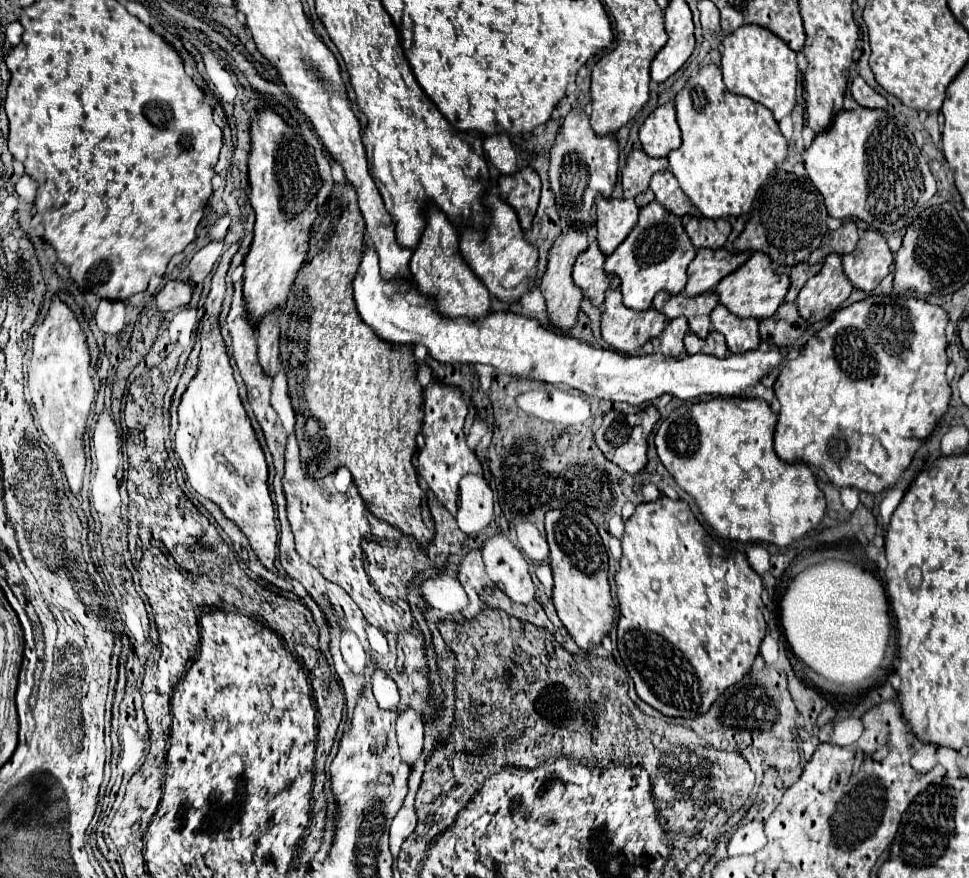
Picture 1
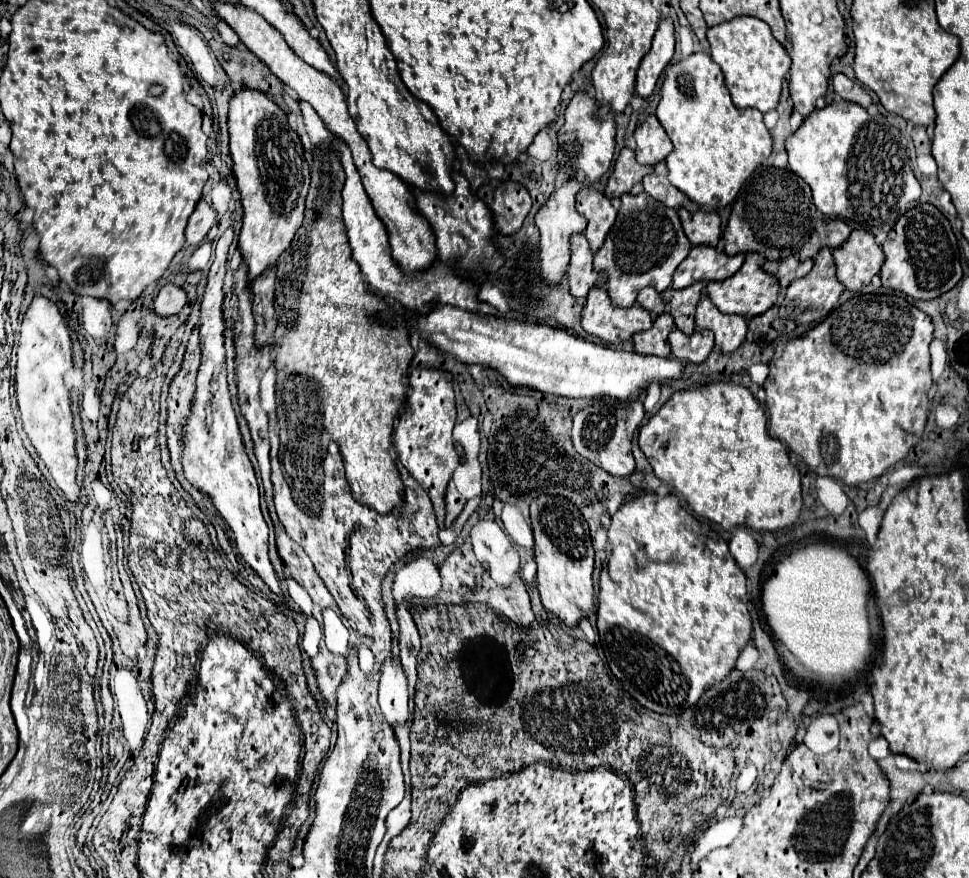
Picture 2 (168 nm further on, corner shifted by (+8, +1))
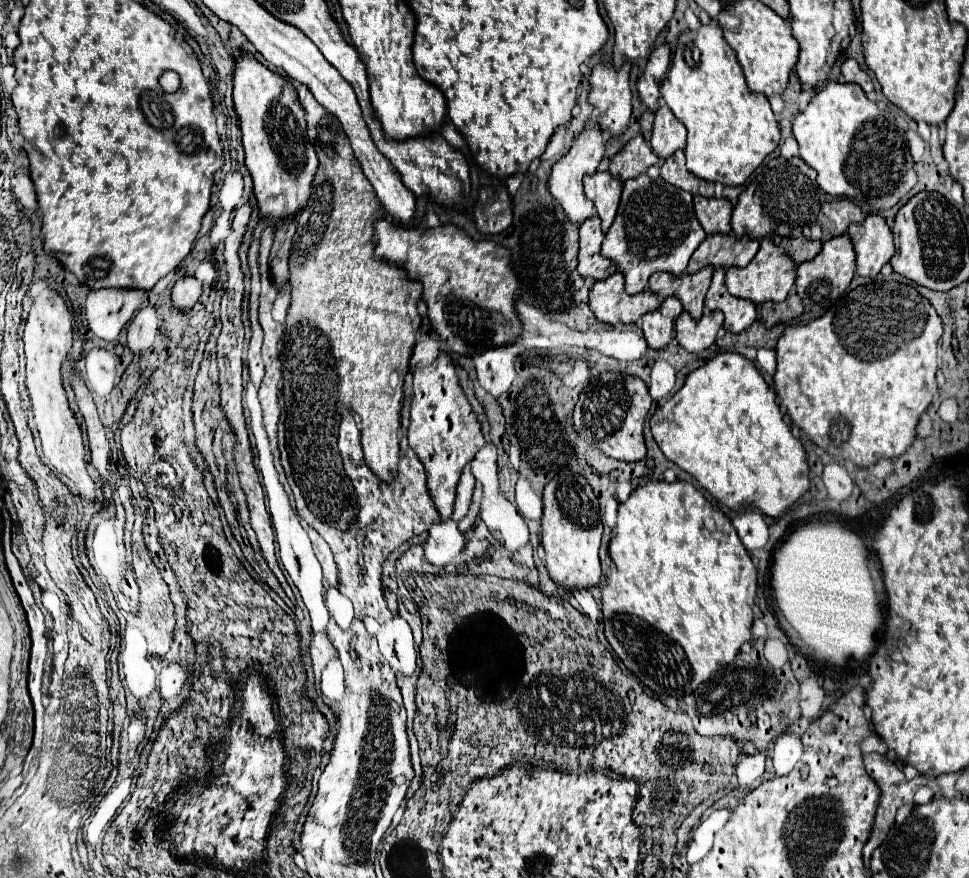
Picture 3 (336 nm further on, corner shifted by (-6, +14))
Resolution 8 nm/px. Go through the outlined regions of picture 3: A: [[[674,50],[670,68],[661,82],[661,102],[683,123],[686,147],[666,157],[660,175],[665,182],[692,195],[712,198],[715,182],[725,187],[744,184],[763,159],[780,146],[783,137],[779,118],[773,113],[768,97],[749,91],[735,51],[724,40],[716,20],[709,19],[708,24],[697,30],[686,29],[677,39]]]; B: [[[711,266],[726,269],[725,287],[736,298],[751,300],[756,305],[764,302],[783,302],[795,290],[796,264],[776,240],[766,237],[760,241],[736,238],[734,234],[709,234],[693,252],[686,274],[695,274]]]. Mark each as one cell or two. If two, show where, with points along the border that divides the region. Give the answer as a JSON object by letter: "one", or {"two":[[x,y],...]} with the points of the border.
{"A":{"two":[[684,149],[685,166],[698,177],[713,183]]},"B":{"two":[[760,241],[755,255],[745,265],[742,267],[732,266],[726,269]]}}

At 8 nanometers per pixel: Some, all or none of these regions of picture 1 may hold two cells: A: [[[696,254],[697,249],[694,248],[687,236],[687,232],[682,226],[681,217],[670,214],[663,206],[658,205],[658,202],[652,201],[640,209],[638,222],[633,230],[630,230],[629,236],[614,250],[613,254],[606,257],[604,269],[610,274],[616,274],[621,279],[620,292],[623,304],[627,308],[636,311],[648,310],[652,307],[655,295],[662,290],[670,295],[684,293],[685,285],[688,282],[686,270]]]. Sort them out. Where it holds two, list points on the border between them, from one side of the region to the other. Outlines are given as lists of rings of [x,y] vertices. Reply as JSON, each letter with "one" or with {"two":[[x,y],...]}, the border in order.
{"A":"one"}

